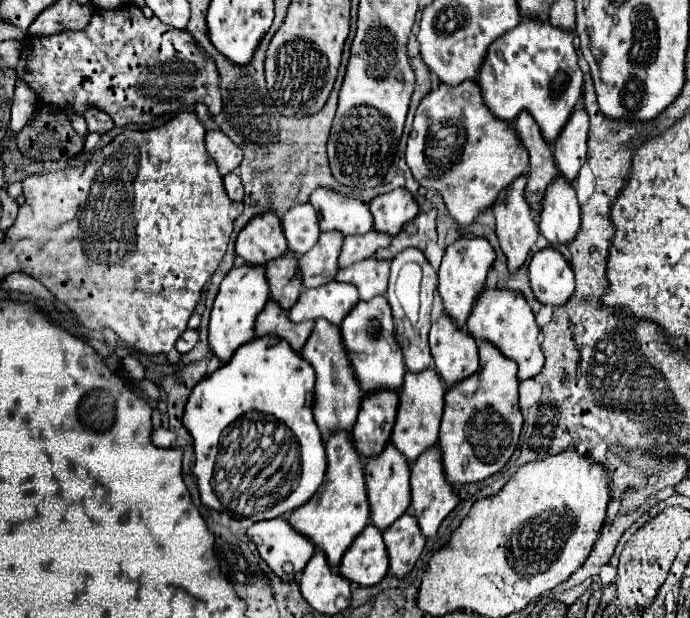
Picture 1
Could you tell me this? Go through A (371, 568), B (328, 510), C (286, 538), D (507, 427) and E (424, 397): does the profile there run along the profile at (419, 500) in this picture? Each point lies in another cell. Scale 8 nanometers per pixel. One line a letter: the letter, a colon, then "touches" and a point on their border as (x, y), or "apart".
A: apart
B: apart
C: apart
D: touches (443, 466)
E: touches (422, 452)

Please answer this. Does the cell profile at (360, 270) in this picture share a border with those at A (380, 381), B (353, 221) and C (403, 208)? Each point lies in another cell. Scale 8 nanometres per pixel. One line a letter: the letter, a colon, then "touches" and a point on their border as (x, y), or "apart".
A: touches (372, 297)
B: apart
C: apart

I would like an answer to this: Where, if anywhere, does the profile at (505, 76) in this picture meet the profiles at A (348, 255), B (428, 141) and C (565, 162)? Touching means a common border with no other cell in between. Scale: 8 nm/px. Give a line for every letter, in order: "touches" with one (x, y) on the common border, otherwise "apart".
A: apart
B: touches (489, 107)
C: touches (563, 125)

